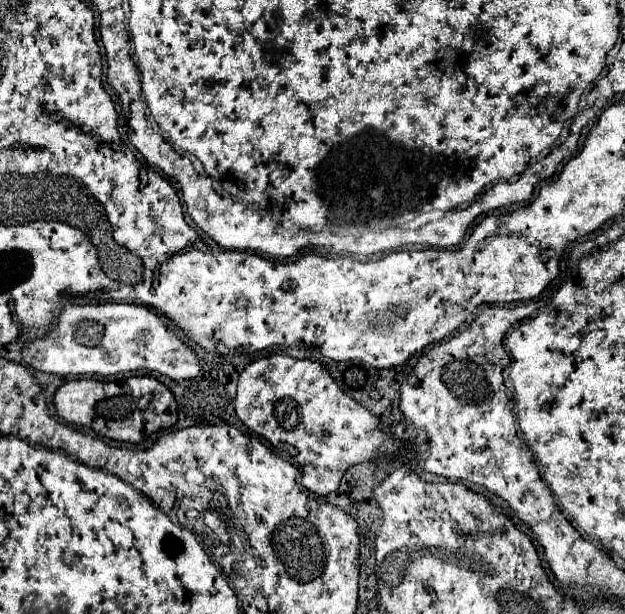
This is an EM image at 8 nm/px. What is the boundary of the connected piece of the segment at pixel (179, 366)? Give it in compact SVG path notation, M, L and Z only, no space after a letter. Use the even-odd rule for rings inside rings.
M136 303L66 305L58 317L58 323L48 335L24 345L22 357L30 367L54 375L102 375L102 377L114 373L130 373L130 371L156 371L160 375L170 377L172 381L194 379L202 371L200 361L196 353L190 349L190 345L186 345L174 329L164 325L162 319L144 305L136 305Z

